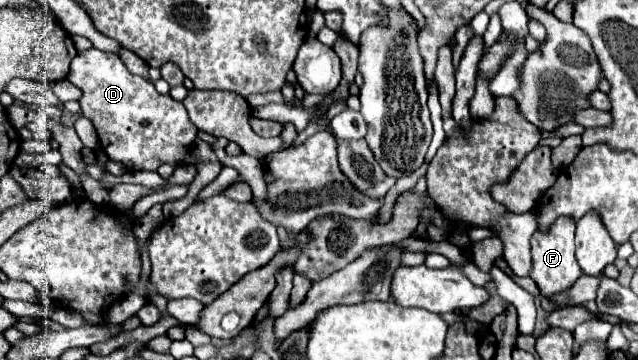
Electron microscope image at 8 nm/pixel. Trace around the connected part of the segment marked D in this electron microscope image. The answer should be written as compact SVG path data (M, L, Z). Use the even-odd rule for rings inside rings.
M96 48L78 52L78 56L72 60L68 80L82 90L82 114L94 124L100 138L100 146L110 160L122 162L128 170L156 170L164 162L174 166L184 162L184 156L190 152L190 146L198 134L198 128L188 118L184 104L172 100L168 94L158 94L150 80L130 74L128 68L122 64L120 56L110 56L106 52L98 52Z

